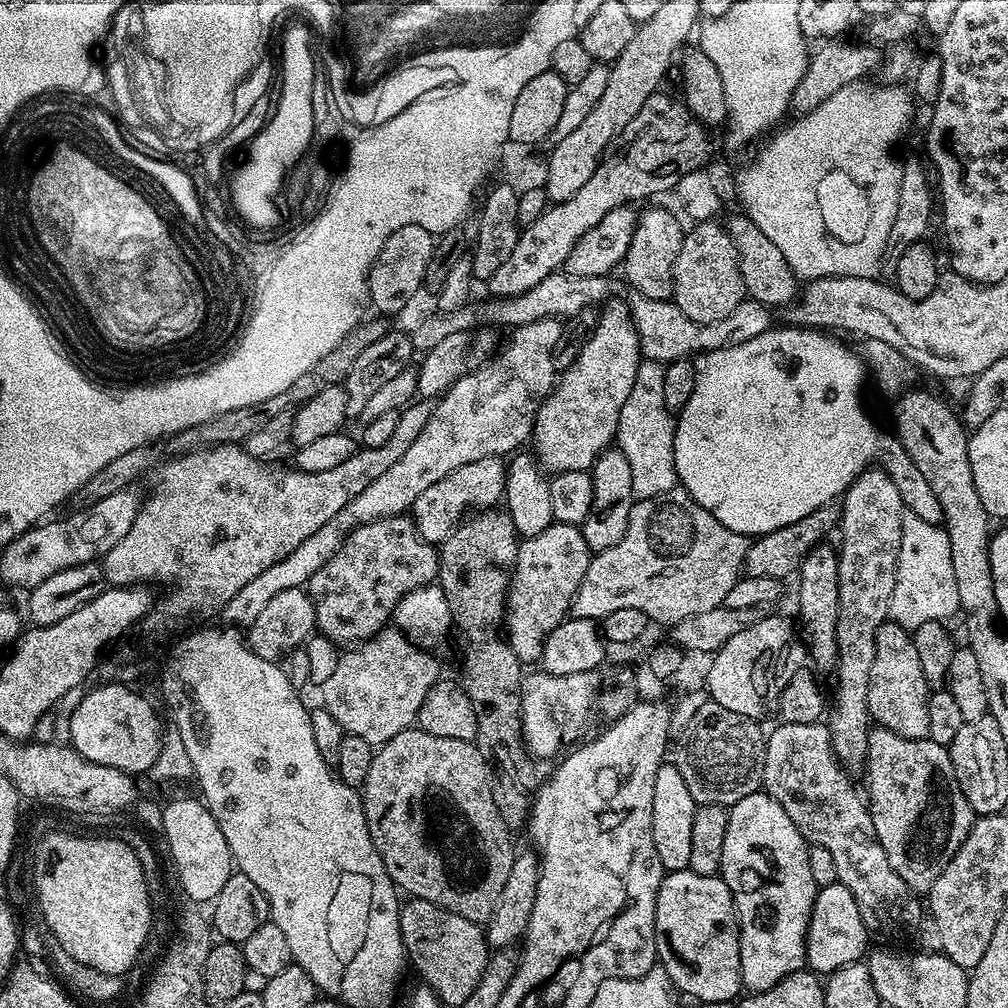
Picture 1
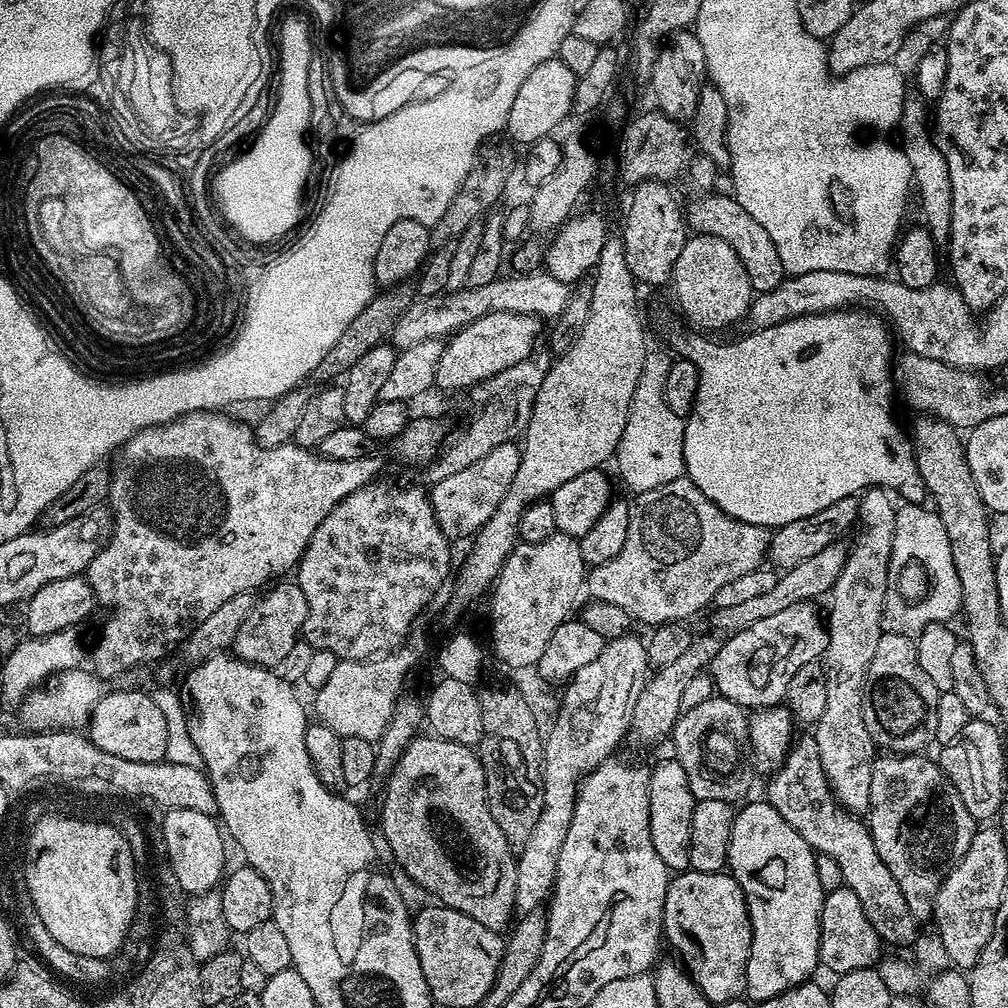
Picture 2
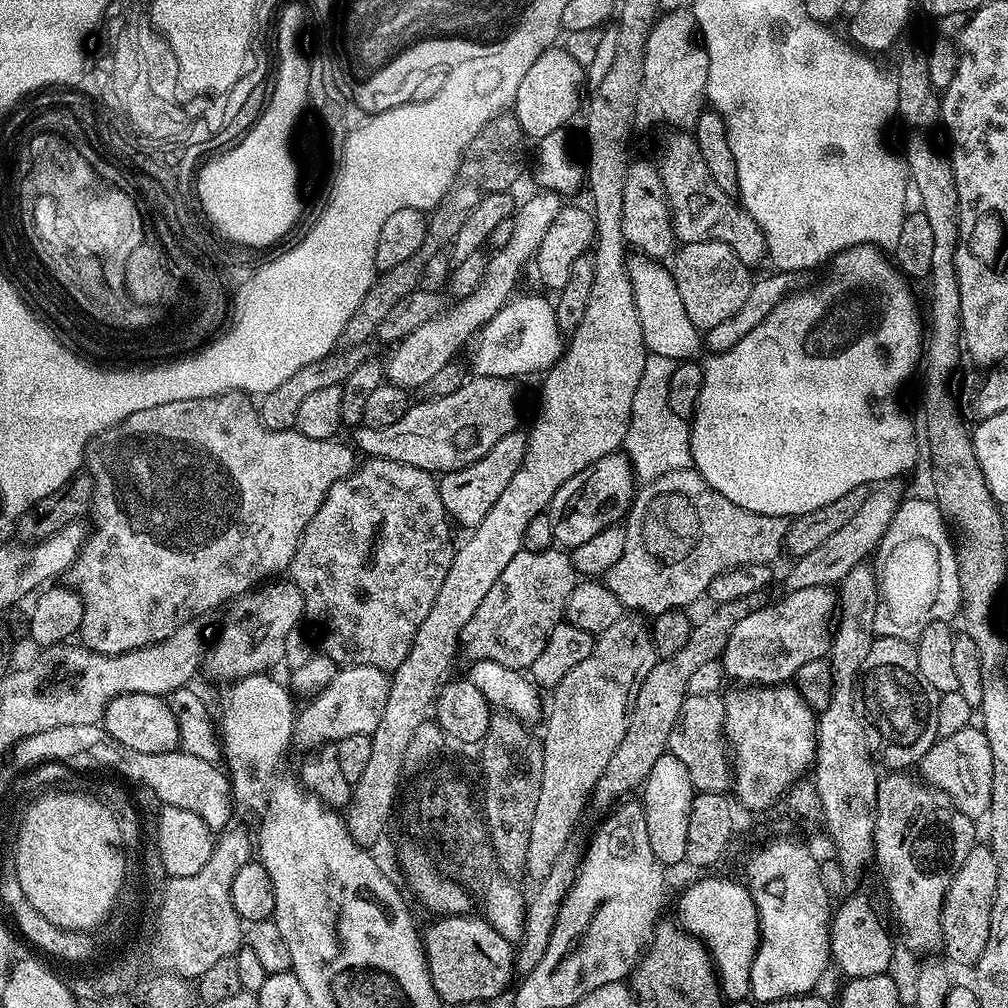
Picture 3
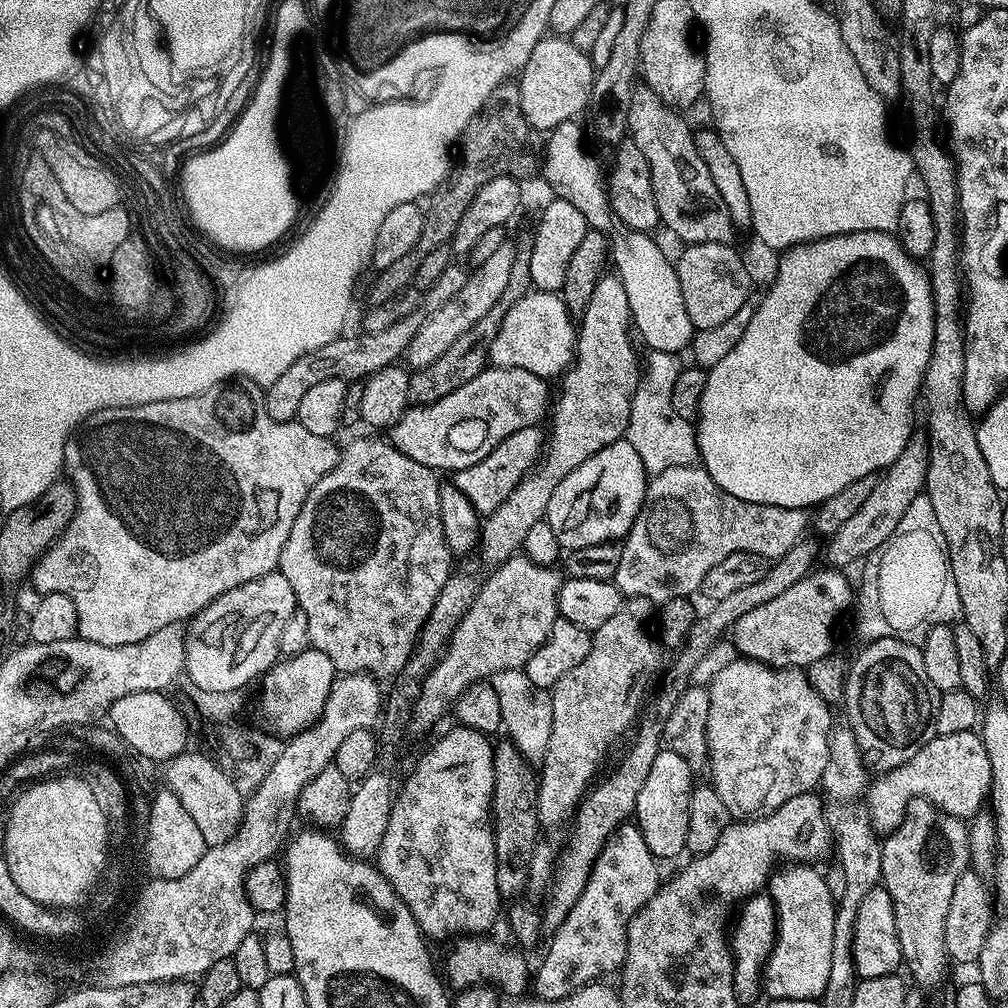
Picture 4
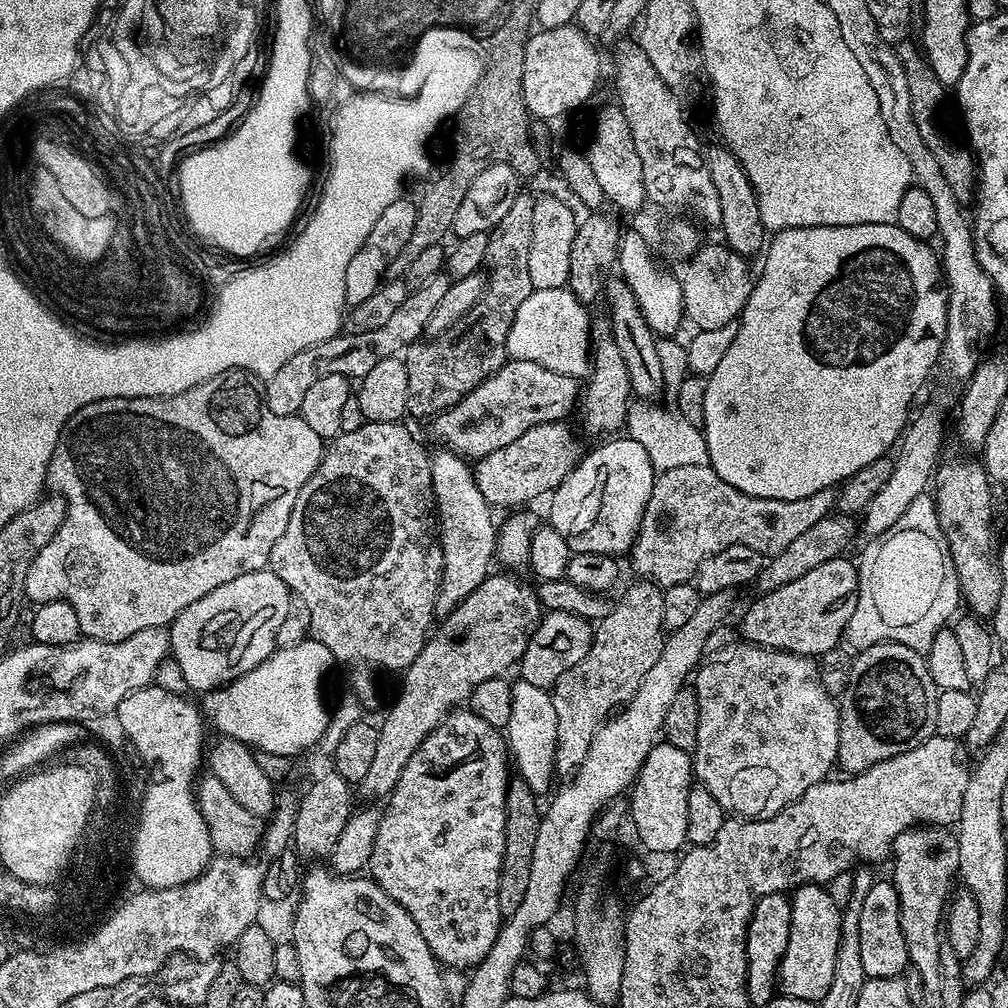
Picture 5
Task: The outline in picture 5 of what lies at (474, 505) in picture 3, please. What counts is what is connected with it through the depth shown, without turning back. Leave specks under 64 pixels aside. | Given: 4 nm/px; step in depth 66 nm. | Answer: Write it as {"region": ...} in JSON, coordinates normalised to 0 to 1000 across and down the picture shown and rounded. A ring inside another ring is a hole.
{"region":[[[546,418],[528,423],[510,438],[471,457],[474,486],[489,505],[506,506],[511,502],[523,501],[520,500],[523,496],[528,496],[539,488],[547,489],[571,465],[577,455],[575,437],[562,422],[563,421],[557,418]]]}

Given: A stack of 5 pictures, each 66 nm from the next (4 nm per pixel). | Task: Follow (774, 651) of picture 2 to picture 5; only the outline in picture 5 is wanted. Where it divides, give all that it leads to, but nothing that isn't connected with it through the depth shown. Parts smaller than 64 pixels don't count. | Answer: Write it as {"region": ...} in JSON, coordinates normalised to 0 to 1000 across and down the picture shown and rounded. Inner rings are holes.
{"region":[[[836,551],[828,552],[823,558],[815,558],[815,562],[808,562],[808,565],[796,569],[789,577],[751,590],[751,595],[738,607],[737,634],[754,643],[807,653],[827,645],[834,638],[833,630],[841,623],[843,609],[847,609],[855,578],[850,561],[848,563],[837,555]]]}

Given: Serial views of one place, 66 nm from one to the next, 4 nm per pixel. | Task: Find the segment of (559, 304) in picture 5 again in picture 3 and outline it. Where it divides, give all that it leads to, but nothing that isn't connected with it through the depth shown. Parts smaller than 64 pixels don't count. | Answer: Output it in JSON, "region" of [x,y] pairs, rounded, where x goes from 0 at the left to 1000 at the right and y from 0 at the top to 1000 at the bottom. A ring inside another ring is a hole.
{"region":[[[515,294],[505,298],[502,304],[498,304],[498,308],[494,308],[494,312],[490,312],[490,315],[486,315],[486,319],[482,319],[482,323],[478,323],[467,338],[468,369],[471,372],[502,376],[524,373],[527,369],[539,371],[555,357],[556,350],[562,344],[562,337],[554,327],[549,299],[539,298],[536,294]]]}

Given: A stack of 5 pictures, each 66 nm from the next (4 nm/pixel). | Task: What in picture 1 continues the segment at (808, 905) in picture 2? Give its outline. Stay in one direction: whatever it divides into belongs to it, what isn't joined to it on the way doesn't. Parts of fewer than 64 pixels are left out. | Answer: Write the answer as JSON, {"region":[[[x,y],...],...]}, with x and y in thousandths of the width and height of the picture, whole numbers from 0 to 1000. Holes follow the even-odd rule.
{"region":[[[757,784],[736,792],[731,798],[722,802],[720,836],[716,838],[716,859],[714,860],[713,868],[718,870],[720,879],[724,879],[724,887],[730,896],[730,910],[734,916],[734,975],[743,985],[764,982],[764,978],[776,974],[776,970],[795,963],[799,959],[800,927],[802,926],[802,916],[804,915],[806,900],[808,899],[808,891],[812,884],[808,871],[804,868],[803,840],[803,835],[799,833],[797,827],[788,819],[788,815],[784,813],[776,800]]]}

